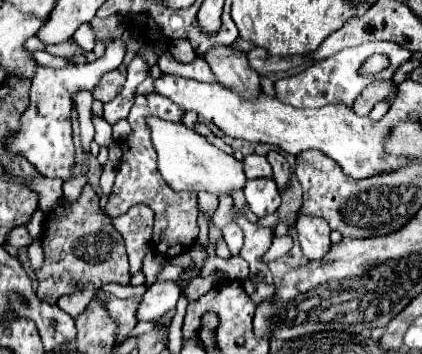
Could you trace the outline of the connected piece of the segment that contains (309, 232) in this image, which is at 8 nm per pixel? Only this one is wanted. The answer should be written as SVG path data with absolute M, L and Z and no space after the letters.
M298 215L296 219L298 229L298 241L302 247L302 253L308 259L320 259L330 249L330 227L324 219L312 217L312 215Z

